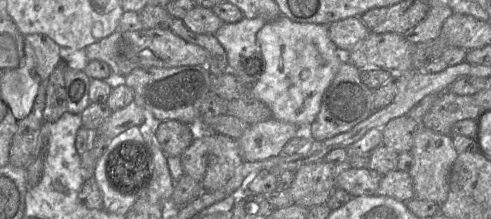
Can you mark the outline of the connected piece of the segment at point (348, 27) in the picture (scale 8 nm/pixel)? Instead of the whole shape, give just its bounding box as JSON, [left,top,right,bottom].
[327,16,370,53]

